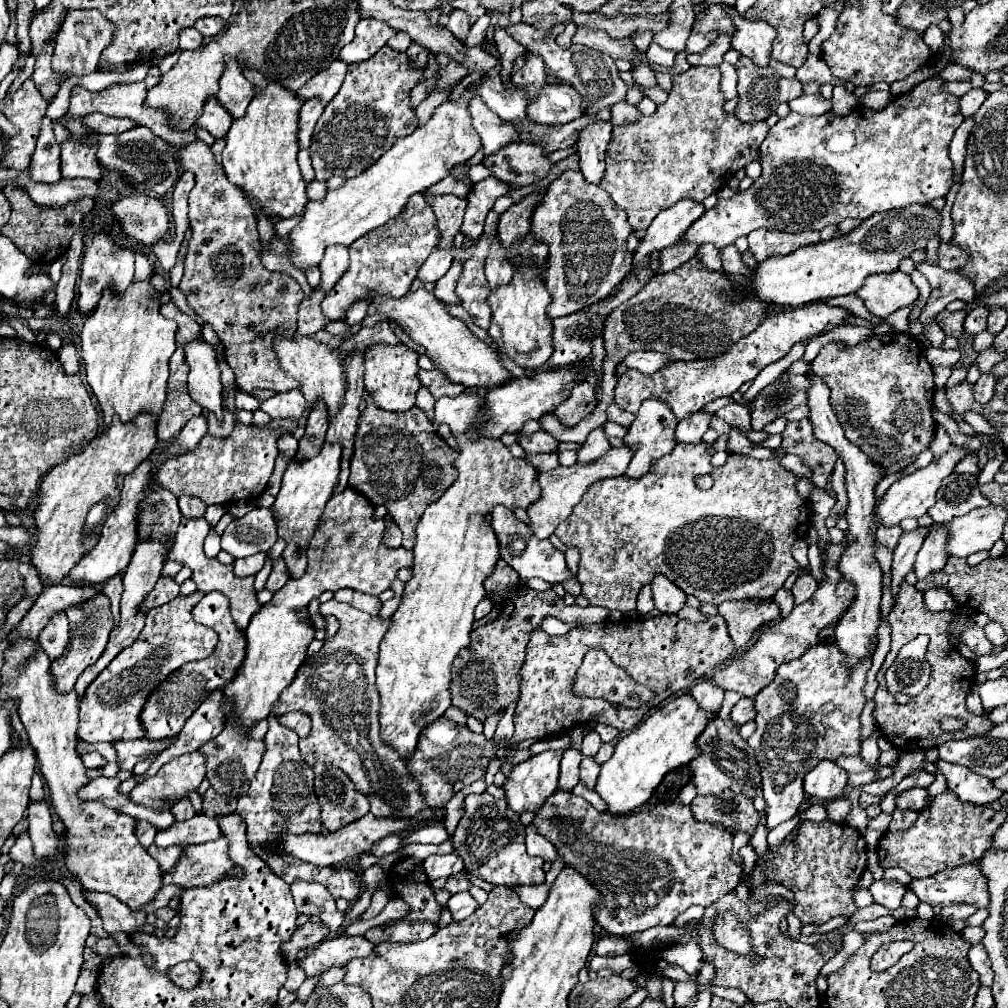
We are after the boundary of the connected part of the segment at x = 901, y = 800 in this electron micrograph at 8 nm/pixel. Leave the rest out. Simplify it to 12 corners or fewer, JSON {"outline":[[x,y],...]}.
{"outline":[[908,789],[896,795],[898,809],[920,811],[926,789]]}

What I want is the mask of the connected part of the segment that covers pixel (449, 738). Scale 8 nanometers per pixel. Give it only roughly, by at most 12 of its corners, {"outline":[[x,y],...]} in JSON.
{"outline":[[440,717],[406,765],[428,807],[480,779],[494,741]]}

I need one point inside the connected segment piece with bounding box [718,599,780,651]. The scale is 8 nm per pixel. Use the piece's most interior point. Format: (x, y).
(744, 617)

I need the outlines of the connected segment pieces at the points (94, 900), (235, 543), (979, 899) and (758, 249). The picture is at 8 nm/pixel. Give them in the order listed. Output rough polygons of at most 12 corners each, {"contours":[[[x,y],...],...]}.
{"contours":[[[86,891],[108,933],[132,933],[146,913],[108,893]],[[252,509],[222,533],[232,557],[268,551],[276,543],[270,509]],[[978,861],[912,879],[932,907],[990,905],[988,879]],[[754,229],[748,235],[756,261],[820,241],[818,231]]]}

